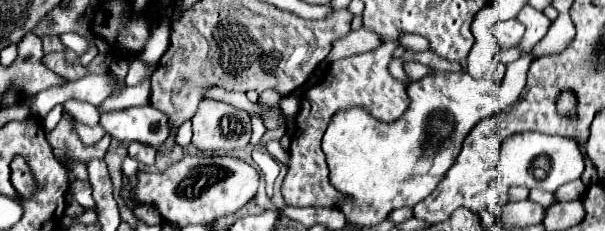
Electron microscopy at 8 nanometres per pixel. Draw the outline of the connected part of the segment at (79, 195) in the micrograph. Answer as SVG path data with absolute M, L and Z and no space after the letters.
M76 180L74 186L72 186L72 196L80 206L84 206L86 210L94 210L96 212L96 202L90 196L90 184L86 184L82 180Z

